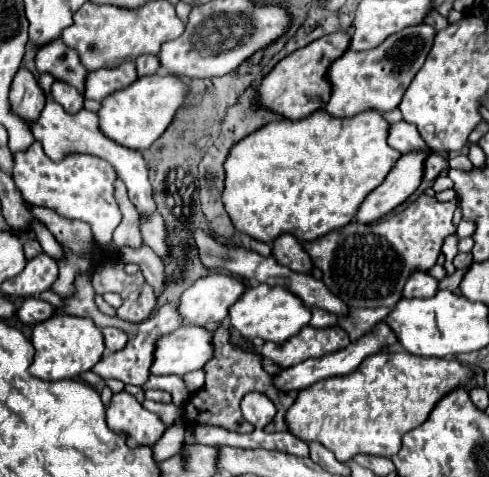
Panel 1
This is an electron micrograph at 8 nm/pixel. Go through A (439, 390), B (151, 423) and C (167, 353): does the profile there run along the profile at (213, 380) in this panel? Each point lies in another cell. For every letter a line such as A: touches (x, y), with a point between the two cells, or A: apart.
A: touches (287, 411)
B: apart
C: touches (212, 350)

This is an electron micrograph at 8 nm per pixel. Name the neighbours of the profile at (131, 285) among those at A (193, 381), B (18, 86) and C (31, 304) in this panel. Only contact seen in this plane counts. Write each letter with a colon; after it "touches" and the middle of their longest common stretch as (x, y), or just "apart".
A: apart
B: apart
C: apart

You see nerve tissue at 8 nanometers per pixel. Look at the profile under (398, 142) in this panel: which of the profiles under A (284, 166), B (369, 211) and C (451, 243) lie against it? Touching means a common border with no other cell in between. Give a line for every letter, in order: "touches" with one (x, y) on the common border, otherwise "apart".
A: touches (389, 144)
B: touches (412, 150)
C: apart

